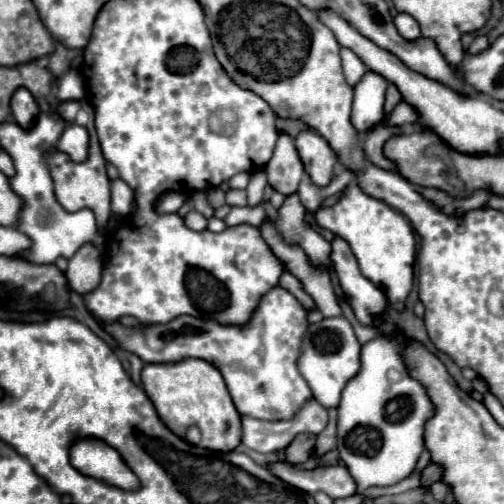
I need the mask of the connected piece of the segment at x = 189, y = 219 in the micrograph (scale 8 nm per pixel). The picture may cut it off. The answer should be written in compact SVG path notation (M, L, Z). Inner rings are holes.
M194 209L184 217L184 221L186 221L186 225L188 225L190 229L194 229L194 231L204 231L206 225L208 225L208 219L206 219L202 213L194 211Z

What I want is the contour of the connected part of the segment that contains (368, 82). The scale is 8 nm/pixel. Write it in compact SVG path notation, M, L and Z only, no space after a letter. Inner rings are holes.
M368 71L354 87L352 125L358 131L368 131L384 119L384 91L388 81L382 75Z

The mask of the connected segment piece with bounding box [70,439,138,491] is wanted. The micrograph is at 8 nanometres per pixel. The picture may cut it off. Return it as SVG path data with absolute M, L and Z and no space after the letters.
M78 439L70 449L72 465L84 475L108 481L120 489L138 489L136 475L122 461L120 453L108 447L104 441Z

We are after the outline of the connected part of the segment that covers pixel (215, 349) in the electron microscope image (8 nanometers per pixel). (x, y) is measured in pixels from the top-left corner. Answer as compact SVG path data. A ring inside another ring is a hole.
M276 285L262 295L252 319L242 327L180 315L164 325L126 329L120 323L112 323L104 325L104 329L122 349L136 353L144 363L168 363L186 357L198 357L212 363L222 373L240 415L262 421L280 421L292 419L292 415L296 415L296 411L312 397L312 391L296 365L300 357L300 339L308 325L308 311L302 303L290 291Z

